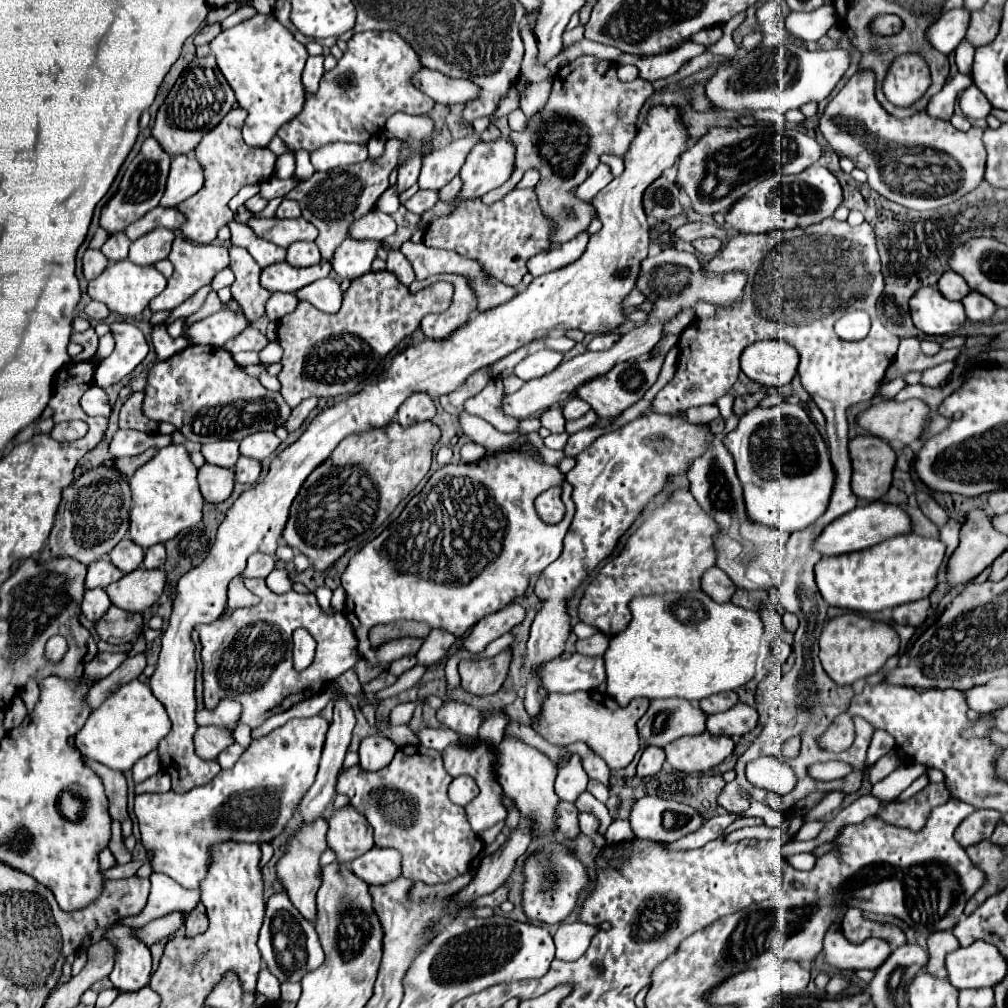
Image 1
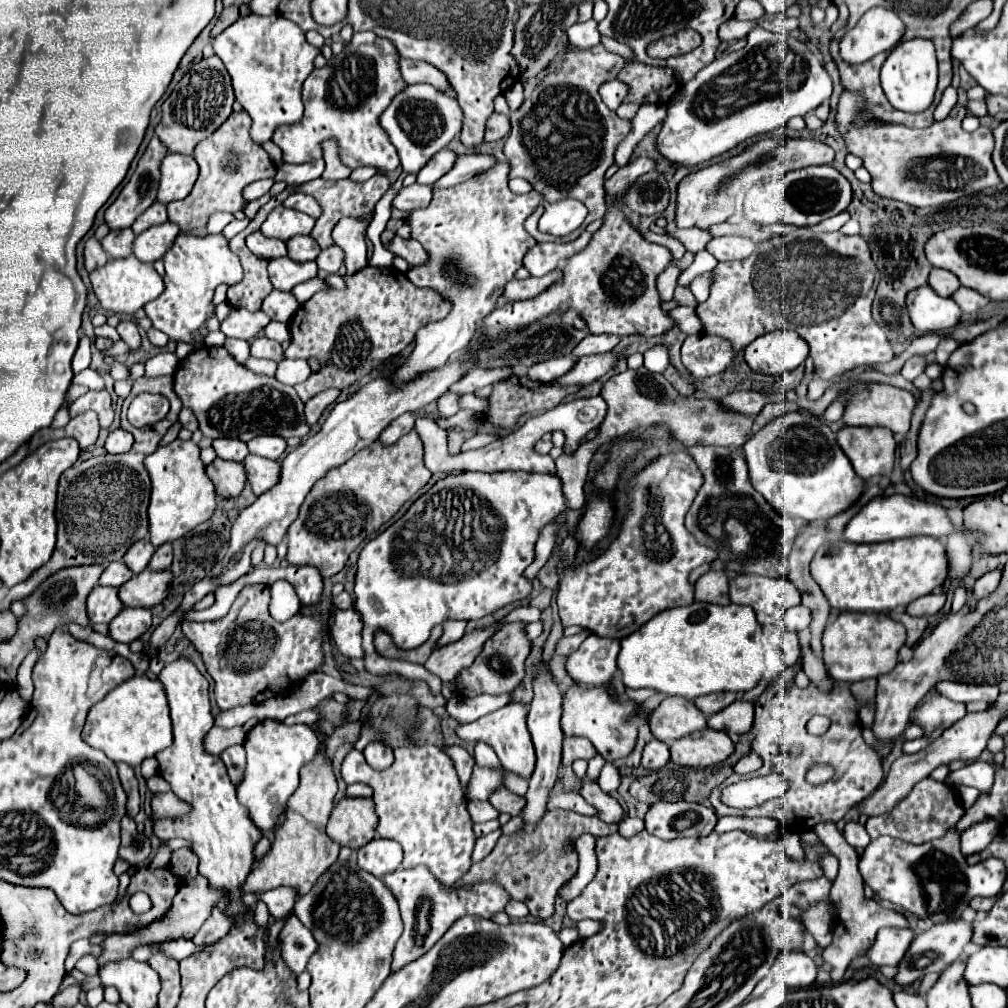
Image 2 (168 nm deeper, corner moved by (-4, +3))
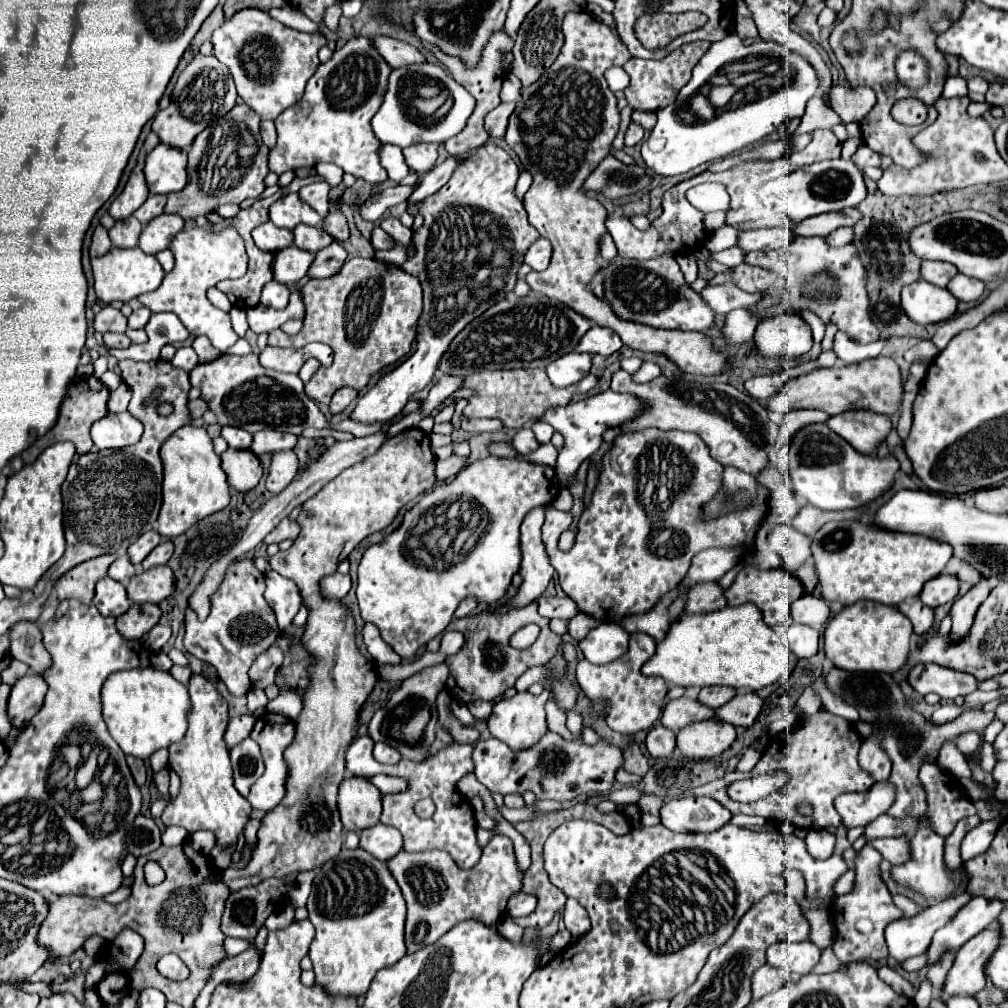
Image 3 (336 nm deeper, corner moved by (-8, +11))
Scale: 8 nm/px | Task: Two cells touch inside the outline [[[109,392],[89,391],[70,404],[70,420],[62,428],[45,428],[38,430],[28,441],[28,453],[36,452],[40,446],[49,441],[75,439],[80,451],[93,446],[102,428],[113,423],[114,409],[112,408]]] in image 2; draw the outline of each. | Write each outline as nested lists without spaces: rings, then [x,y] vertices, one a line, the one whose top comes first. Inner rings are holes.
[[[105,390],[89,391],[70,404],[70,416],[74,417],[83,411],[92,410],[98,414],[101,428],[109,427],[114,418],[111,400],[109,392]]]
[[[92,410],[83,411],[79,415],[71,417],[68,424],[62,428],[45,428],[38,430],[28,441],[28,453],[36,452],[40,446],[49,441],[62,439],[75,439],[79,443],[80,451],[93,446],[102,430],[99,417]]]

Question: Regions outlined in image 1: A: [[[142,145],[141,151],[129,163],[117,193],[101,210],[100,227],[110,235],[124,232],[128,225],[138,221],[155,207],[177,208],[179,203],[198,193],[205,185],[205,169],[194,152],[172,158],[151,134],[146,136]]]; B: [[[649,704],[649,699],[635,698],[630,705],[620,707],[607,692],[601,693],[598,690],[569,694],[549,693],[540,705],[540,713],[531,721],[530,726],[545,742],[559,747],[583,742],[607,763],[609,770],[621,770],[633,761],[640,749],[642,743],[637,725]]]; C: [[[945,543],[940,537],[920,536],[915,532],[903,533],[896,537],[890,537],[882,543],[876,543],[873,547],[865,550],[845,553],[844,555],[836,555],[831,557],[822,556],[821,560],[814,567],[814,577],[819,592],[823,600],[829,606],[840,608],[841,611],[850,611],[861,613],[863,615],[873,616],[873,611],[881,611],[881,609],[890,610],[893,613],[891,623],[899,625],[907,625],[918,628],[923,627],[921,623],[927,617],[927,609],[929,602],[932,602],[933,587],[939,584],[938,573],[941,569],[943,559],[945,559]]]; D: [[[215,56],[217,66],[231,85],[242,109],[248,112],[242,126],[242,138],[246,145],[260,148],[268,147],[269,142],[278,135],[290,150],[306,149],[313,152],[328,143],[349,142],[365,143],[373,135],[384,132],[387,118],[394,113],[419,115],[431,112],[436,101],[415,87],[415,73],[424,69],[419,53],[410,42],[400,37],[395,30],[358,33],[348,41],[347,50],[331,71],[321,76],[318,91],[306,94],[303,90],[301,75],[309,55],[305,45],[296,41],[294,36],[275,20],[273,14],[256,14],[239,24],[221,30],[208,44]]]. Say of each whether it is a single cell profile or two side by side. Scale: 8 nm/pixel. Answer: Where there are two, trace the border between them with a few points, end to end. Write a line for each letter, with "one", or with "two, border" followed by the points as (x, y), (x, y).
A: two, border (172, 158), (169, 163), (165, 188), (160, 197), (160, 205)
B: one
C: two, border (930, 598), (918, 598), (889, 609)
D: two, border (307, 95), (304, 98), (300, 111), (286, 122), (278, 130), (277, 134)

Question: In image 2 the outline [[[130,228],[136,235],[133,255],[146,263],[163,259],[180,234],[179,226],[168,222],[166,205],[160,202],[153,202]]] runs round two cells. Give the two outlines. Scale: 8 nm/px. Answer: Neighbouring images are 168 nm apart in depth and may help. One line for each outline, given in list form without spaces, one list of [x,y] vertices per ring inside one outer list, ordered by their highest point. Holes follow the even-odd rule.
[[[153,202],[145,212],[136,218],[130,228],[133,229],[135,235],[141,234],[144,230],[152,228],[152,226],[158,226],[158,224],[164,224],[168,221],[167,208],[165,204],[160,202]]]
[[[164,222],[158,226],[152,226],[136,235],[133,241],[133,255],[146,263],[154,263],[173,246],[175,238],[180,234],[179,226],[172,222]]]

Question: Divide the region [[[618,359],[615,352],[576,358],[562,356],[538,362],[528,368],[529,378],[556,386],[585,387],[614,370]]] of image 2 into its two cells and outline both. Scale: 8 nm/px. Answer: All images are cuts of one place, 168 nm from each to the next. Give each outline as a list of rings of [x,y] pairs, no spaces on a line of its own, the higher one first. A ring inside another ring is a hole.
[[[615,352],[578,358],[574,369],[564,374],[564,377],[558,378],[554,383],[561,387],[568,385],[585,387],[614,370],[617,361]]]
[[[562,356],[550,358],[544,362],[538,362],[528,368],[529,378],[543,383],[554,383],[558,378],[564,377],[564,374],[570,373],[577,363],[576,357]]]

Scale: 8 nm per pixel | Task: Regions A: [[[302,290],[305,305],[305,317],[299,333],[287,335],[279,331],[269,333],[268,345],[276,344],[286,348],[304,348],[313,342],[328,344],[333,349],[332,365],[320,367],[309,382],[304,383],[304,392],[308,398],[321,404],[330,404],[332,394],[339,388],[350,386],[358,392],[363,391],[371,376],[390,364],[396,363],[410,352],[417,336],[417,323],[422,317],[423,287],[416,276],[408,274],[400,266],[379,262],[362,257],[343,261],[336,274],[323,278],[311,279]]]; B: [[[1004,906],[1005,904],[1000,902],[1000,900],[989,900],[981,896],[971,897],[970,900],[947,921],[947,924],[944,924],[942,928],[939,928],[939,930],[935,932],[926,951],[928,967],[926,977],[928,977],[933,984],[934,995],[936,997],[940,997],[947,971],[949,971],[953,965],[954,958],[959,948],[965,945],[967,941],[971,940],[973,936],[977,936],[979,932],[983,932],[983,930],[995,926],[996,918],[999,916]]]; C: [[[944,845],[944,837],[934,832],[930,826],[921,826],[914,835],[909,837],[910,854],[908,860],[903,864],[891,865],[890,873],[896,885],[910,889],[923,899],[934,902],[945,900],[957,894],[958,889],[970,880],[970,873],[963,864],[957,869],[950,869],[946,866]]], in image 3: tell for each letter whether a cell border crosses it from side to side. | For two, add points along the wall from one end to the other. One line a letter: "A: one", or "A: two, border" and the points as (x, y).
A: one
B: two, border (955, 953), (953, 951), (948, 952), (928, 967)
C: one

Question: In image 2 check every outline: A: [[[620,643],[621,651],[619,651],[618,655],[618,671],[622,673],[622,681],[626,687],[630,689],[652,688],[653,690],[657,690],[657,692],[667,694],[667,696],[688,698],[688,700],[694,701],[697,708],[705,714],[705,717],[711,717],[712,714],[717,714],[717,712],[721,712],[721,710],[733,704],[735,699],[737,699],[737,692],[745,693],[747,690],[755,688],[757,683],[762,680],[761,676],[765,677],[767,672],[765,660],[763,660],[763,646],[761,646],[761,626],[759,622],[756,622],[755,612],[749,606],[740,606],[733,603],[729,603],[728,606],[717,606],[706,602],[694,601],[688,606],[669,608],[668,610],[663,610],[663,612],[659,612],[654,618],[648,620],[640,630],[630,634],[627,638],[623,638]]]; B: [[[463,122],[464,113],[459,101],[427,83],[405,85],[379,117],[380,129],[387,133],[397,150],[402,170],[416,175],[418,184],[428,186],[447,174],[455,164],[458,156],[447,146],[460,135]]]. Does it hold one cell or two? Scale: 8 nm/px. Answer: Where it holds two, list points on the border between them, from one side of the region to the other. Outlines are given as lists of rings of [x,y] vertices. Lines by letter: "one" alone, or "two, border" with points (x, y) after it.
A: two, border (735, 693), (729, 690), (712, 691), (705, 695), (700, 695), (694, 701)
B: two, border (446, 147), (436, 153), (416, 174)

